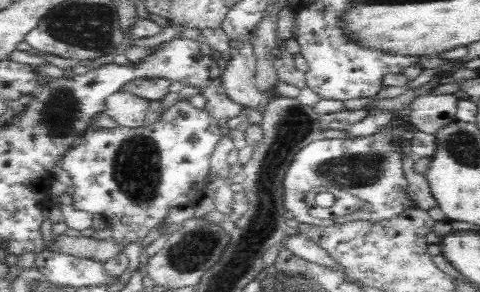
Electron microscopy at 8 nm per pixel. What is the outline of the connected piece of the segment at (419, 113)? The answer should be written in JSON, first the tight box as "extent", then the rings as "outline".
{"extent":[404,93,459,134],"outline":[[[452,93],[444,95],[421,95],[410,104],[411,111],[404,121],[414,131],[436,134],[456,120],[459,98]]]}

